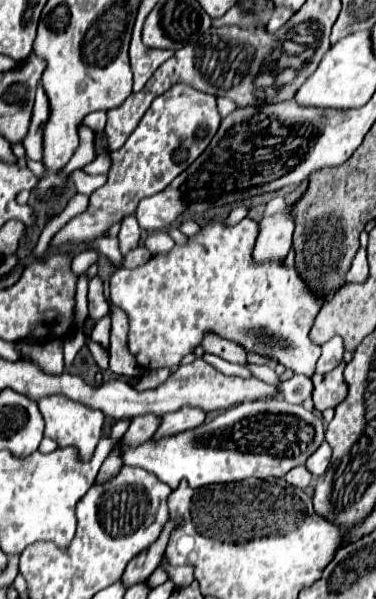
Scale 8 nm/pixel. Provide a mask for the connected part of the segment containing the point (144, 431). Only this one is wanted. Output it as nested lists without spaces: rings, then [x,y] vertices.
[[[157,415],[133,417],[129,429],[125,431],[125,435],[121,439],[125,439],[125,443],[133,443],[133,447],[137,447],[137,443],[149,441],[157,427],[159,427],[159,417]]]

